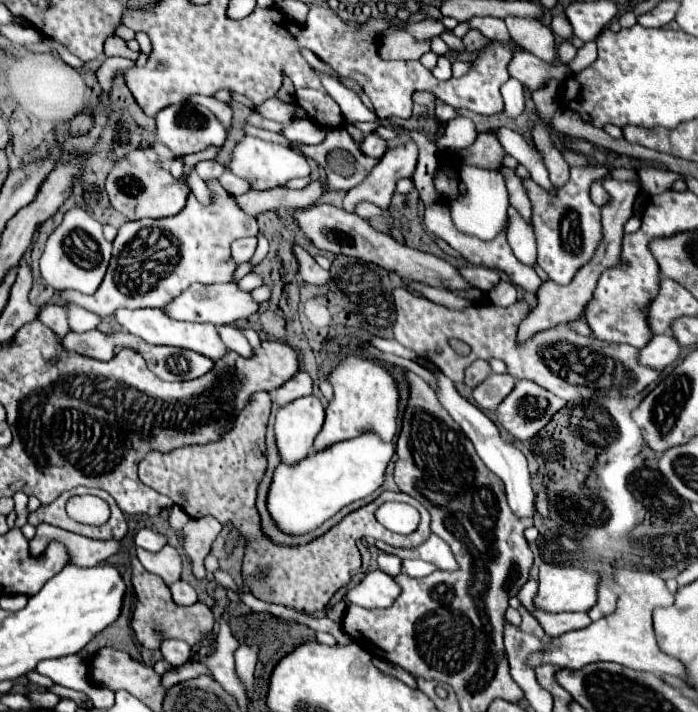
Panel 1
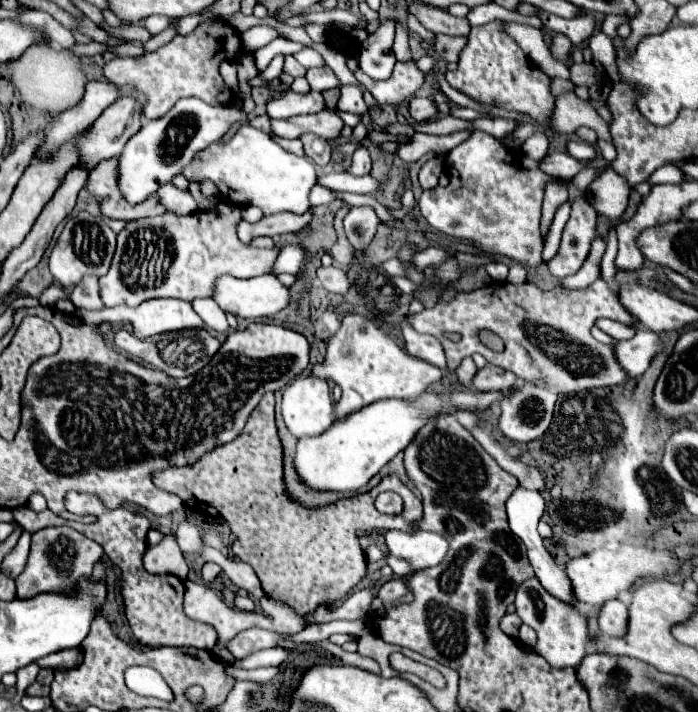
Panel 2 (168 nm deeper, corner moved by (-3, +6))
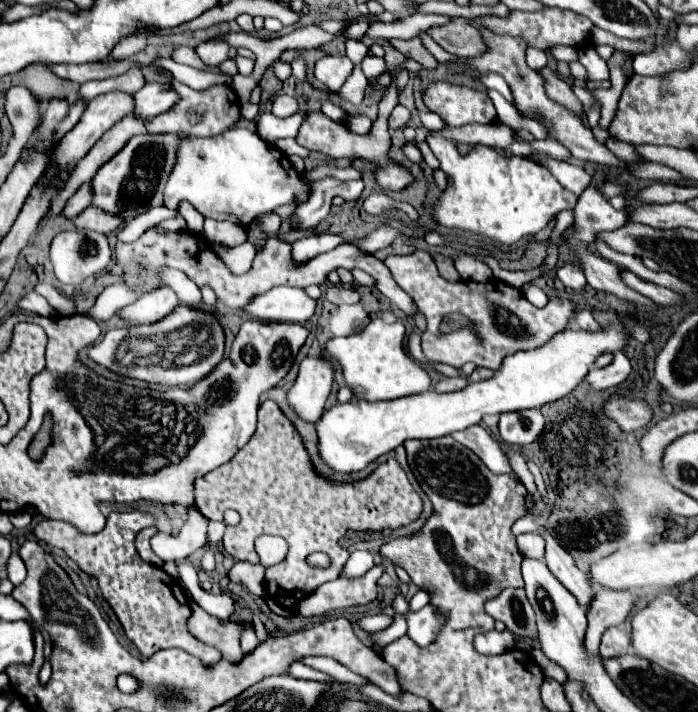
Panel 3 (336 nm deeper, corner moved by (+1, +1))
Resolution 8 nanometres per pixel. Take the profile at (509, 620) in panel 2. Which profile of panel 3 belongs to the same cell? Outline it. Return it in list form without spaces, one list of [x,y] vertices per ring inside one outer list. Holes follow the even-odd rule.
[[[508,629],[488,631],[488,633],[482,633],[474,639],[476,651],[480,651],[484,655],[498,655],[498,653],[504,653],[508,649],[514,649],[514,645],[516,645],[516,637]]]

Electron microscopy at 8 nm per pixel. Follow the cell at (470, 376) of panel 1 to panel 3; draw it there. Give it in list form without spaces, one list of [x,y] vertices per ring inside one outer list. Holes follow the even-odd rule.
[[[456,375],[456,377],[444,377],[440,379],[440,383],[436,385],[438,393],[446,393],[446,391],[460,391],[468,385],[468,379],[464,375]]]

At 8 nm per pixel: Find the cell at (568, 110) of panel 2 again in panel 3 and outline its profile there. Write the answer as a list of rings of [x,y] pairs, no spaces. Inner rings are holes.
[[[546,65],[544,69],[540,69],[540,73],[542,73],[542,77],[544,77],[544,89],[546,89],[546,95],[548,95],[554,103],[566,107],[568,111],[572,111],[576,117],[582,119],[584,107],[582,107],[580,99],[572,93],[570,85],[568,85],[568,83],[566,83],[554,69],[550,69],[548,65]]]

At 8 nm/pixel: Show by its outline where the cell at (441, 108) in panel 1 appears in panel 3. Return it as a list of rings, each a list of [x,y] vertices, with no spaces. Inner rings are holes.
[[[396,105],[394,111],[390,113],[390,129],[398,129],[398,127],[406,127],[410,121],[410,111],[404,105]]]

